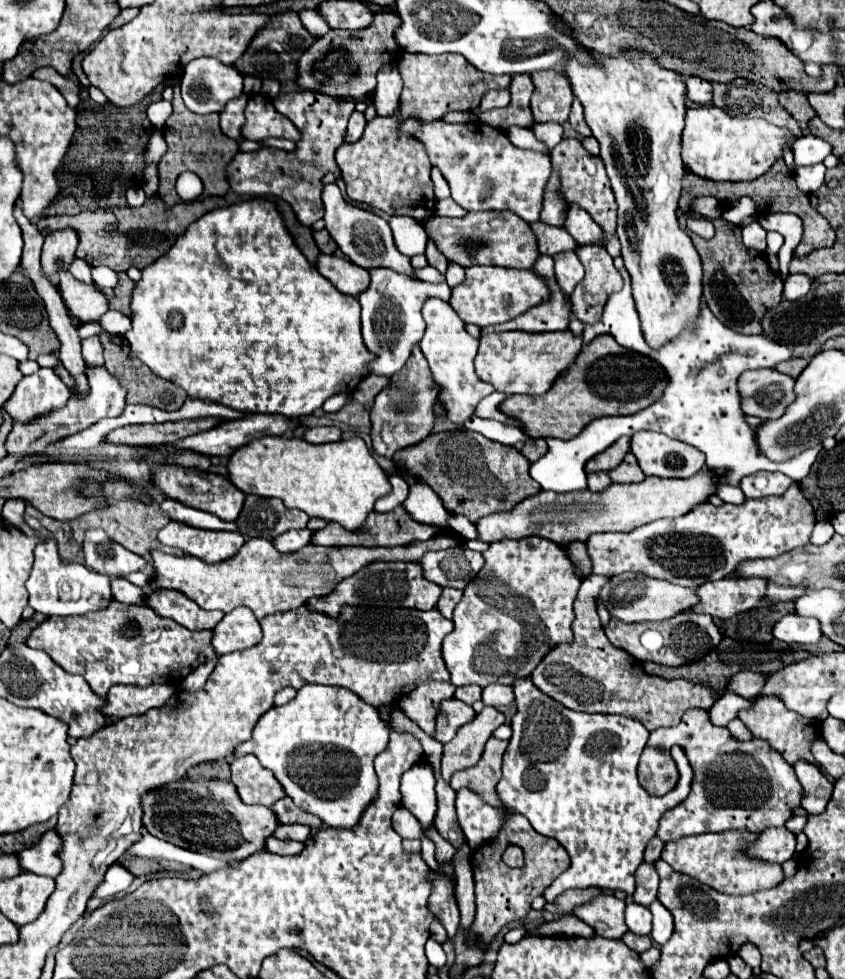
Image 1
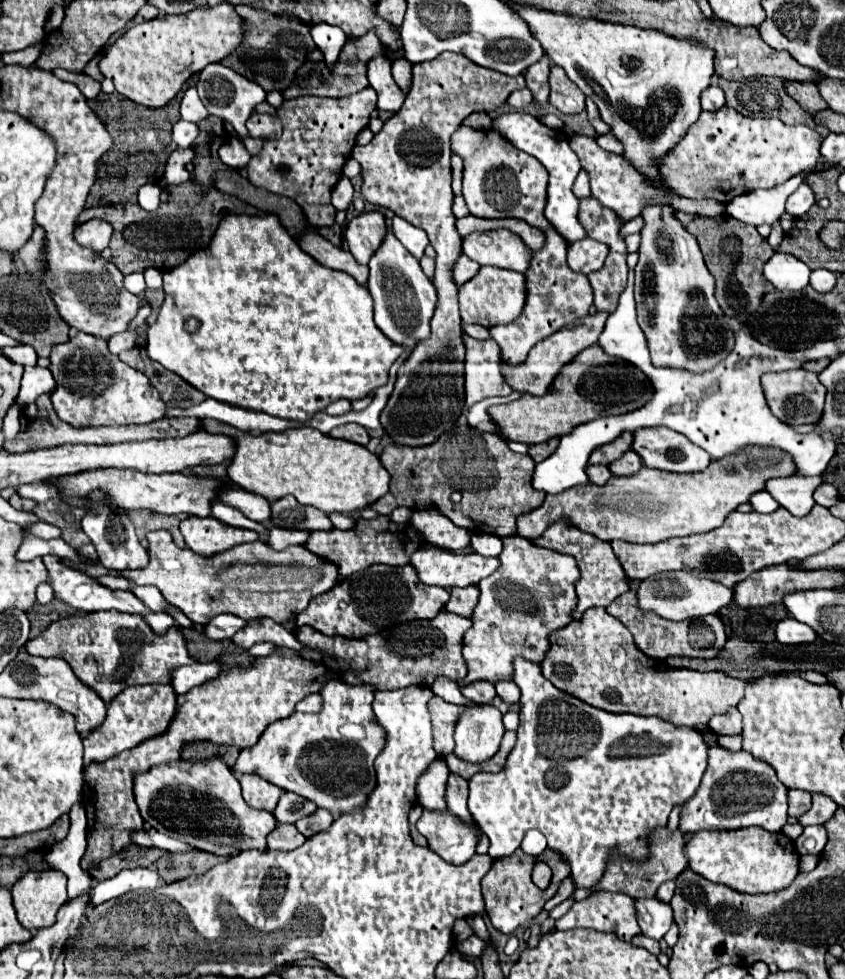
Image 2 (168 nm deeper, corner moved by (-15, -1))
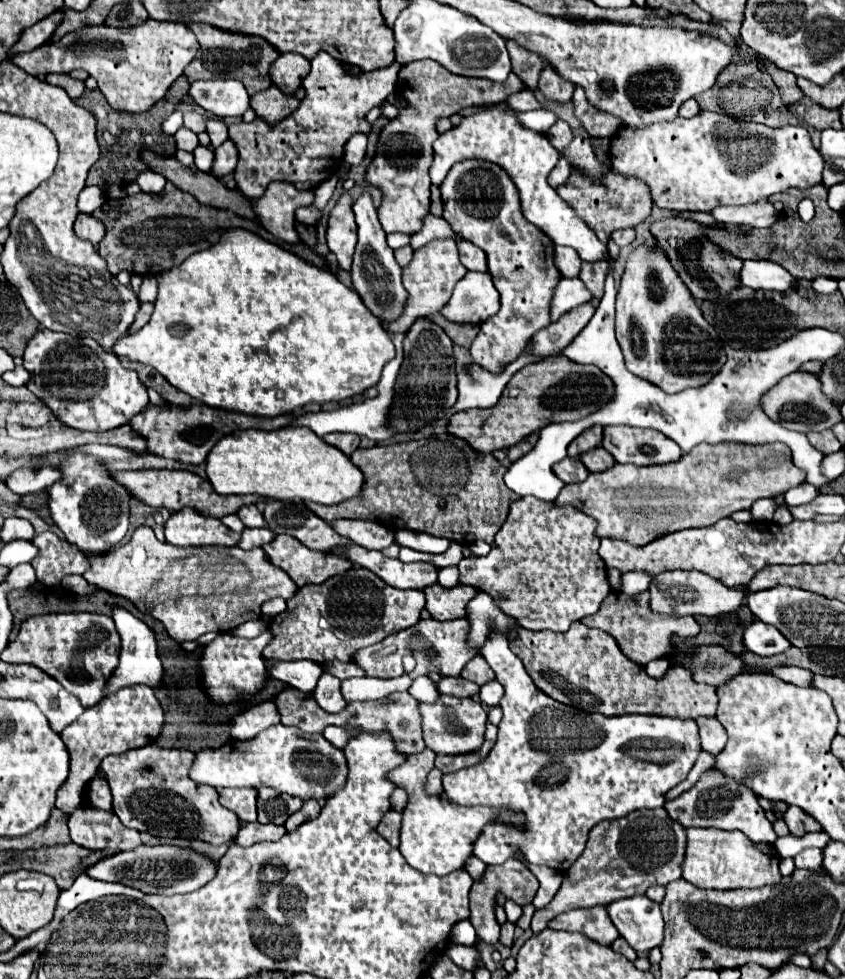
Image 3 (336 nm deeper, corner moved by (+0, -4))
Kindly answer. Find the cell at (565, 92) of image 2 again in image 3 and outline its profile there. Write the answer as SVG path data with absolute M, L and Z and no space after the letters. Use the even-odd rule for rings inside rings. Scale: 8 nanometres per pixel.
M545 66L541 72L541 78L539 78L539 90L547 98L553 98L557 102L569 102L575 86L569 80L561 78L551 66Z

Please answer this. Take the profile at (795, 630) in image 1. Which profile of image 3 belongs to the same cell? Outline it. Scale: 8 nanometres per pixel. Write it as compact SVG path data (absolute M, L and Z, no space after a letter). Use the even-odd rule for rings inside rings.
M753 620L743 632L743 646L747 652L753 652L753 654L773 656L773 654L785 652L791 644L773 626L763 624L761 620Z

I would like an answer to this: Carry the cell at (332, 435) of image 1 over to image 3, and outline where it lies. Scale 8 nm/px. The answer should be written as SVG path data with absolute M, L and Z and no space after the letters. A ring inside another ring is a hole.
M333 432L333 434L323 436L323 440L327 444L331 444L331 446L339 448L347 456L351 456L357 450L357 446L359 446L359 436L357 434L337 434L337 432Z

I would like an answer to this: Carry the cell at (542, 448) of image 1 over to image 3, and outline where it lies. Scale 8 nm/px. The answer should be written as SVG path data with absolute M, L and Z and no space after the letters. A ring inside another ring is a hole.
M529 434L527 438L523 438L519 444L515 444L515 446L511 446L509 450L507 450L507 458L511 460L511 462L515 462L517 458L521 458L521 456L525 456L529 450L531 450L531 446L537 442L537 434Z

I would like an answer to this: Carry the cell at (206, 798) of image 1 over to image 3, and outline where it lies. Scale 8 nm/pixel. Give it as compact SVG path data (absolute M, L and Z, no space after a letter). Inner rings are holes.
M153 742L149 746L105 758L99 766L99 774L105 774L113 794L113 812L127 828L149 832L159 838L187 836L221 846L233 840L239 832L239 818L219 804L219 794L213 786L197 784L187 776L191 764L193 752L167 750Z

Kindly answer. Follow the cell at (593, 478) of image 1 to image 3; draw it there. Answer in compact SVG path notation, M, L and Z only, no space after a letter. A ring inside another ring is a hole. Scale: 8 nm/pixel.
M563 458L561 462L557 462L557 466L553 466L553 472L565 482L565 484L575 484L575 482L583 482L589 476L589 470L579 462L579 458Z

